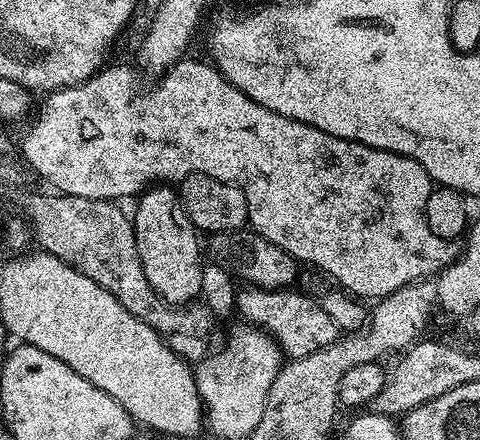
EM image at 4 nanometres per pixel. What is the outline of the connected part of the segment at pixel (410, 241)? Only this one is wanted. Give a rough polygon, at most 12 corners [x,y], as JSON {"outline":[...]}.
{"outline":[[184,56],[104,65],[18,149],[61,194],[213,176],[359,300],[459,257],[417,160]]}

